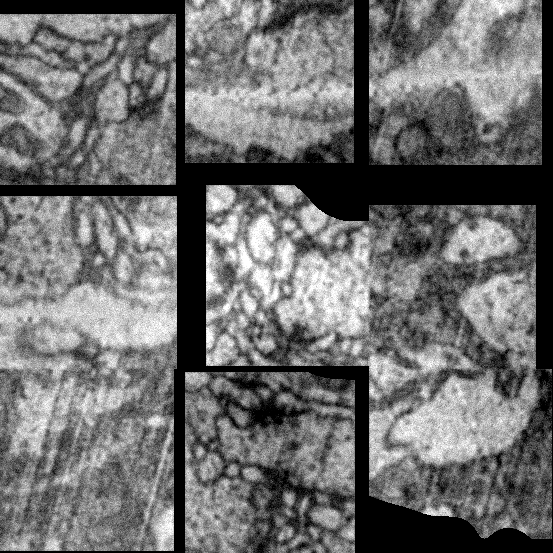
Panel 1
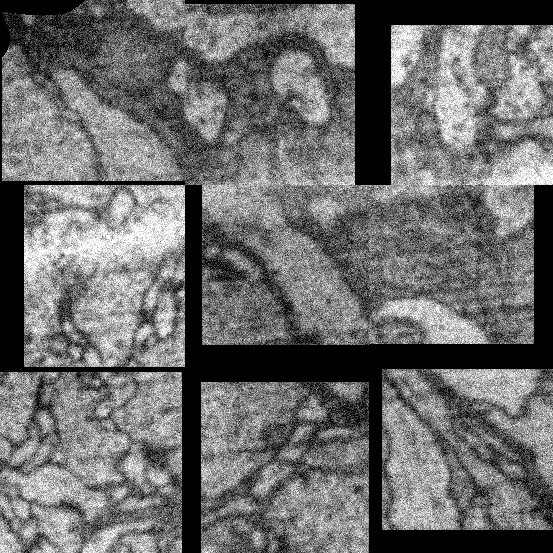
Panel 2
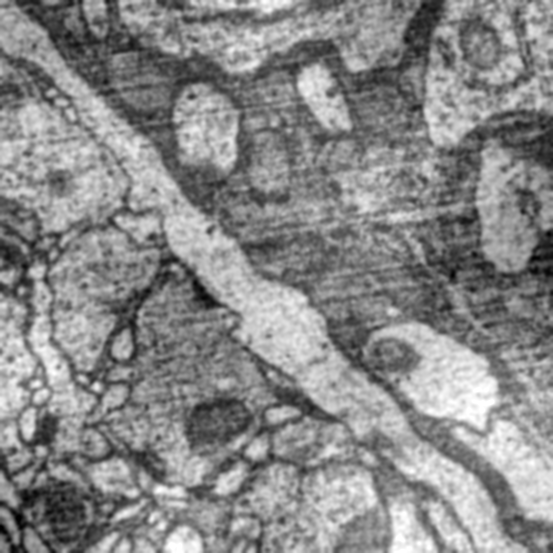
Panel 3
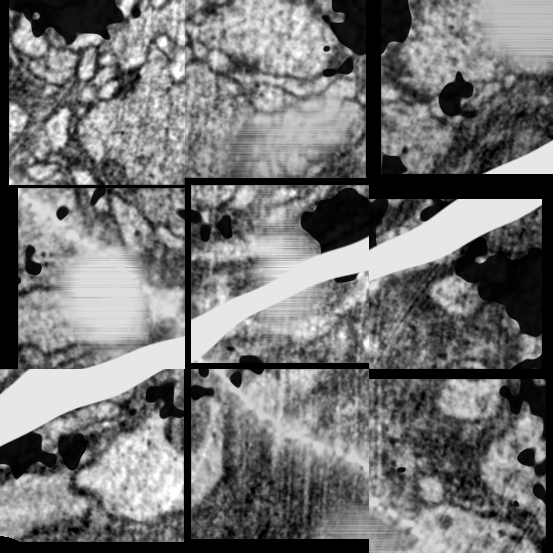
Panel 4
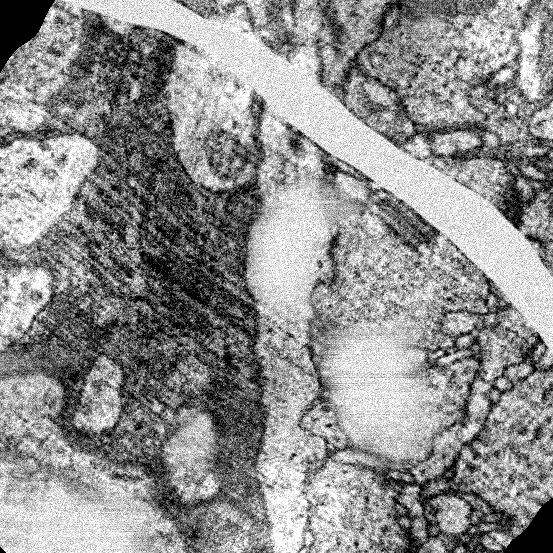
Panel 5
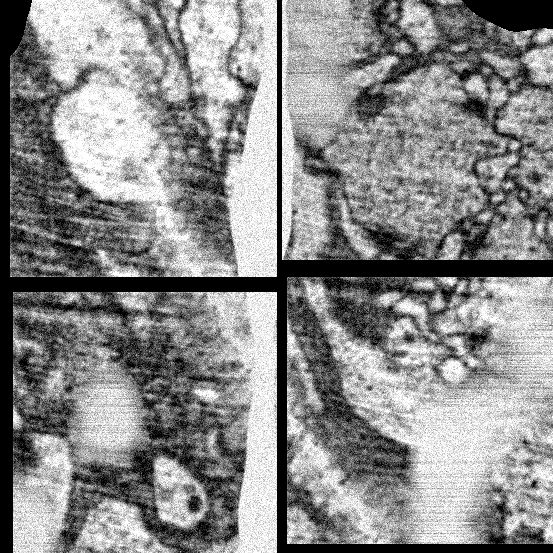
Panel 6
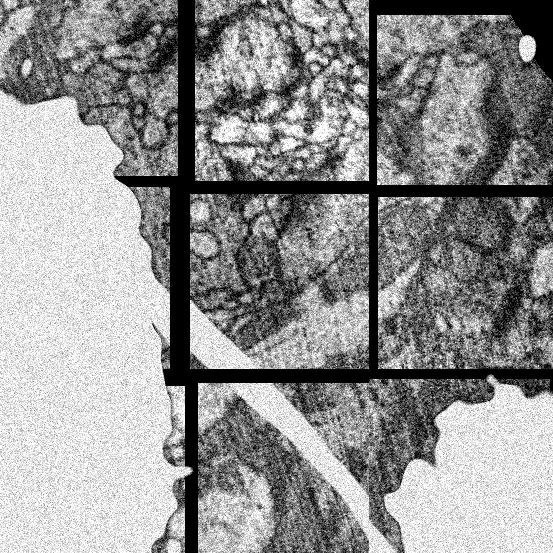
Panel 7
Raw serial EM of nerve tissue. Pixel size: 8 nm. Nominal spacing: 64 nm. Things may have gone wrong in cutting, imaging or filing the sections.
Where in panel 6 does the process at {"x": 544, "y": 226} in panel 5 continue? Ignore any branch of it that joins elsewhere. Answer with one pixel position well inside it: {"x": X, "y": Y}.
{"x": 498, "y": 97}

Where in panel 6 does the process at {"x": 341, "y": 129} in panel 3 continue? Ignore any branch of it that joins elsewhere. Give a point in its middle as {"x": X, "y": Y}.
{"x": 180, "y": 502}

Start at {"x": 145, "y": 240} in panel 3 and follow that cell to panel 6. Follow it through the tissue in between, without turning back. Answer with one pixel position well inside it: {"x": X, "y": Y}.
{"x": 408, "y": 350}

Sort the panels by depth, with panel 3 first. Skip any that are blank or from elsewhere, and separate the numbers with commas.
3, 5, 2, 6, 4, 1, 7

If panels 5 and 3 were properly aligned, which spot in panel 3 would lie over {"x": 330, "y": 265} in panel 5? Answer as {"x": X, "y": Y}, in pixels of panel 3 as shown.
{"x": 249, "y": 346}

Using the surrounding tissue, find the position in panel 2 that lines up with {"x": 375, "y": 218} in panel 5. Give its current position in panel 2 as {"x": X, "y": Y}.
{"x": 274, "y": 413}

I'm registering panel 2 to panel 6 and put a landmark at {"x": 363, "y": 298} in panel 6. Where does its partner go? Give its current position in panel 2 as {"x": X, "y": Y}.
{"x": 228, "y": 222}

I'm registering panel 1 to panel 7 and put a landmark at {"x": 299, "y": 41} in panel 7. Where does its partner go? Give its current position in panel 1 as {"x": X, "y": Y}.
{"x": 238, "y": 271}

